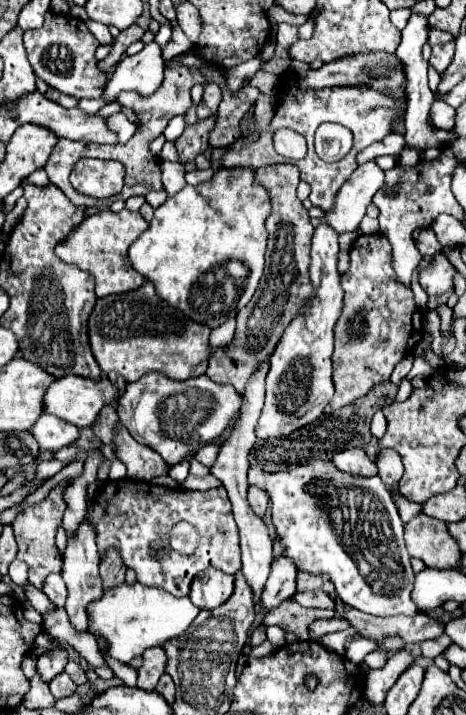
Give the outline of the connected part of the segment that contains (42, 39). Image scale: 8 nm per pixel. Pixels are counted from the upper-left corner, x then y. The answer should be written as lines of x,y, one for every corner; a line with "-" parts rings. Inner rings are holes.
52,11
46,13
44,25
40,29
30,29
24,33
24,47
34,73
50,87
78,99
98,99
104,93
108,75
96,65
94,53
98,45
98,39
88,31
86,23

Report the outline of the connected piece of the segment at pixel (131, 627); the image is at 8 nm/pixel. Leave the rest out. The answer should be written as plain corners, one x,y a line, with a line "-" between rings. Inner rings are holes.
140,583
120,585
116,589
104,591
104,597
90,605
90,633
100,633
110,641
110,657
118,661
130,661
144,653
148,647
162,645
170,637
186,631
196,619
200,609
188,599
170,597
170,593

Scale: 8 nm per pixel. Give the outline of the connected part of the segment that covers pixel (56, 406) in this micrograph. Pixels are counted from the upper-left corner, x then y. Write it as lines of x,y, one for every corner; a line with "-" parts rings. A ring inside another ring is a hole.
66,375
62,379
56,379
48,387
46,397
44,397
44,411
52,413
64,421
74,423
76,427
92,427
94,421
98,419
102,407
118,403
118,397
120,397
118,387
114,383
110,383
106,377
100,377
100,381
90,381
90,379
84,379
78,375

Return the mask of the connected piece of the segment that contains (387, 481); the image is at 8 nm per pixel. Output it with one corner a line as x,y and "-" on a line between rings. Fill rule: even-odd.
384,449
378,457
378,477
386,485
386,489
394,495
396,485
402,477
402,459
392,449

